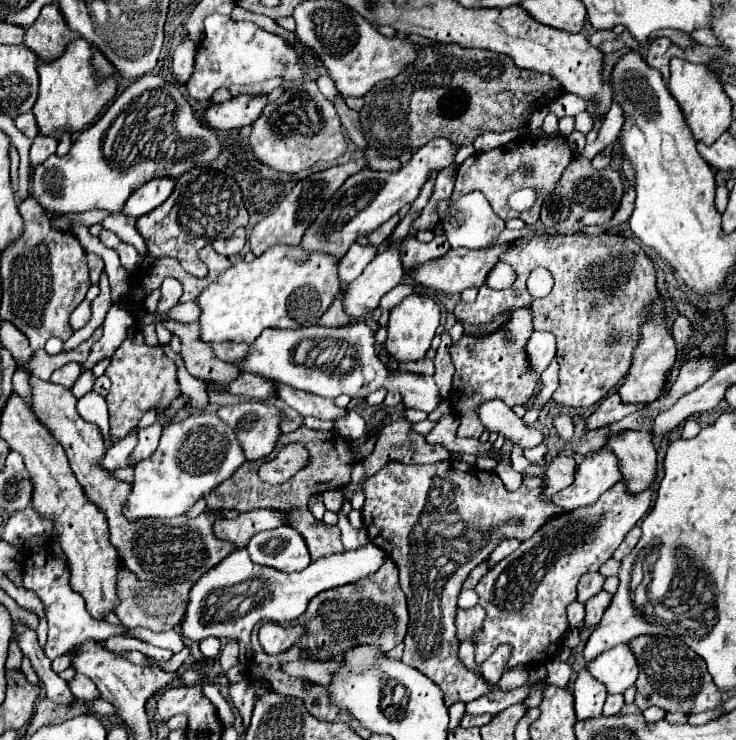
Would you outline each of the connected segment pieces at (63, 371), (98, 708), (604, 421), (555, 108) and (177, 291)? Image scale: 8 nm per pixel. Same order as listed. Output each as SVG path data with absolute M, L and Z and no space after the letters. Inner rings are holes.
M68 363L68 365L60 367L60 369L56 369L56 371L52 373L50 381L52 381L52 383L58 383L58 385L62 385L62 387L66 387L66 389L70 389L70 387L74 385L74 381L78 379L80 369L82 369L82 367L80 367L78 363Z
M96 699L90 707L90 713L98 713L98 715L116 715L116 707L104 699Z
M616 391L608 393L608 397L604 397L598 407L594 409L592 415L586 417L586 427L588 429L598 429L598 427L604 427L604 425L610 425L612 421L620 421L620 417L626 417L632 409L640 409L644 405L624 405L618 397Z
M562 93L560 97L556 97L554 103L548 105L548 109L556 113L558 117L564 117L564 115L576 115L576 113L586 111L587 106L587 102L582 98L570 93Z
M166 279L160 287L160 300L158 301L157 311L168 311L174 307L183 293L183 288L176 279Z

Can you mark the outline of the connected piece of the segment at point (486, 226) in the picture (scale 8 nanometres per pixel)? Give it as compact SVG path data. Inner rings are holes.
M472 191L456 201L452 199L442 199L436 205L436 211L440 215L440 225L444 229L444 235L448 237L452 249L458 247L468 247L468 249L482 249L486 247L494 237L498 237L498 233L504 229L504 221L500 221L500 217L496 217L496 213L492 211L490 203L480 191Z

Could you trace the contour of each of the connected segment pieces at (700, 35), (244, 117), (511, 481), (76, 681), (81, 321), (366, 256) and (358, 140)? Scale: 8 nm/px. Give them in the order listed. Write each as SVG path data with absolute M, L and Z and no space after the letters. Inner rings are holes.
M696 29L692 33L688 33L692 41L700 43L700 45L708 45L708 47L714 47L716 45L716 39L712 37L712 31L706 31L706 29Z
M238 95L234 99L228 99L218 105L210 105L204 115L202 123L206 123L212 129L220 131L230 131L230 129L240 129L244 125L252 125L256 117L260 117L262 109L266 105L266 97L250 97L250 95Z
M498 463L496 475L502 479L506 489L516 489L522 485L522 475L510 467L510 463Z
M76 673L74 679L72 679L68 685L70 685L72 693L74 693L76 697L80 697L80 699L92 701L92 699L98 697L98 689L96 689L94 681L90 681L90 679L84 677L84 675L78 675L78 673Z
M82 301L78 305L78 309L70 315L70 329L72 331L78 331L80 327L84 327L90 319L90 301Z
M352 245L352 249L344 255L344 259L340 261L338 265L338 275L340 275L340 281L348 283L348 281L354 281L362 271L364 267L372 261L372 257L376 255L376 247L374 245L368 245L362 249L362 245Z
M338 97L338 99L334 101L334 107L336 107L336 111L338 111L340 119L342 119L342 127L346 129L350 141L352 141L354 145L358 145L360 149L364 149L364 147L366 147L366 139L364 139L364 135L362 135L362 127L360 127L358 113L352 111L342 97Z

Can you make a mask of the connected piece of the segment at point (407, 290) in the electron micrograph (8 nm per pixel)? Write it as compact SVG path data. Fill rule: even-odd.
M396 285L396 289L388 291L388 293L382 297L382 303L380 303L382 315L377 321L378 328L387 326L389 310L392 309L392 307L396 307L404 297L408 297L408 295L412 293L412 289L414 289L414 287L410 287L410 285Z

